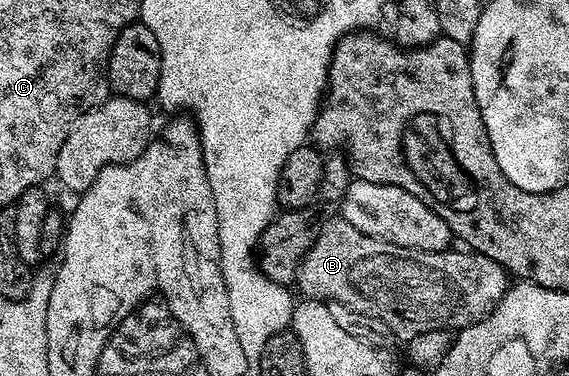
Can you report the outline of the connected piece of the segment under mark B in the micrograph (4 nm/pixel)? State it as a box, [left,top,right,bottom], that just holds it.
[296,217,508,341]

